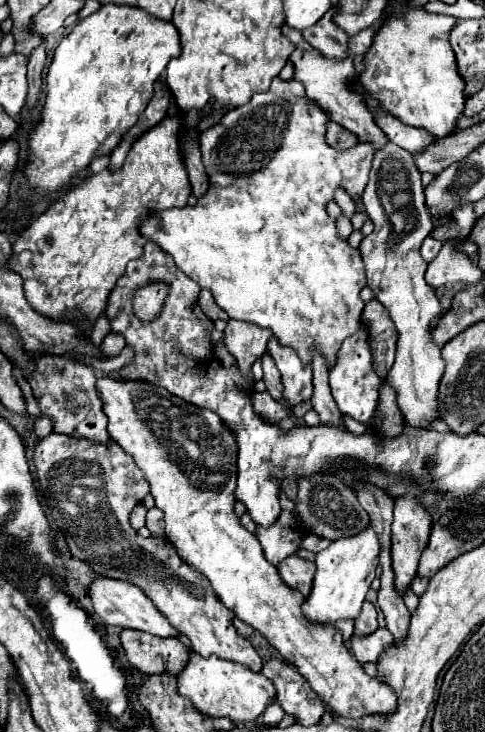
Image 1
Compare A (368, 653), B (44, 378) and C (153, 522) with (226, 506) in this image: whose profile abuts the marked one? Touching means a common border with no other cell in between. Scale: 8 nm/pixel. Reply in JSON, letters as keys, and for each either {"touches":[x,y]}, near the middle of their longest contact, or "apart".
{"A":{"touches":[353,655]},"B":{"touches":[101,408]},"C":{"touches":[163,518]}}

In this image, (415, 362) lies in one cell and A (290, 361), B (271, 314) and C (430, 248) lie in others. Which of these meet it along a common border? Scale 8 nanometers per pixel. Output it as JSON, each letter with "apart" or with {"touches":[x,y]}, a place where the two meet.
{"A":"apart","B":{"touches":[368,174]},"C":{"touches":[419,249]}}

